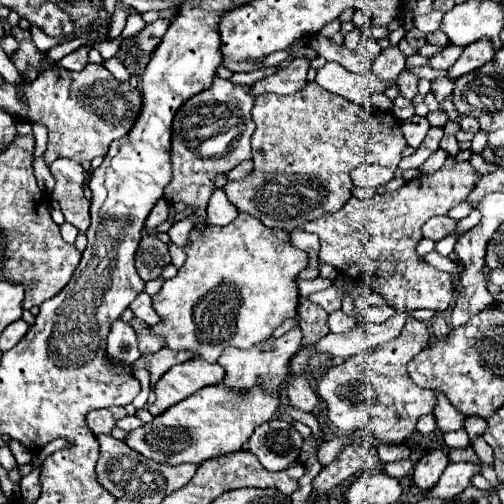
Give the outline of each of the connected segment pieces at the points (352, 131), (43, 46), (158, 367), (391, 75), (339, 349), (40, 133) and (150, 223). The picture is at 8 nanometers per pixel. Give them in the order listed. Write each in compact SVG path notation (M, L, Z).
M307 83L293 95L259 95L255 99L251 117L257 125L255 133L251 135L255 169L245 179L225 183L223 191L239 213L253 215L263 225L285 231L295 229L305 221L313 221L325 213L339 211L347 199L351 199L353 187L359 187L353 185L351 179L351 171L355 167L385 165L395 171L401 161L401 151L407 147L407 141L401 133L401 123L389 111L361 107L319 87L317 83Z
M33 25L30 26L29 31L31 33L31 40L37 47L38 51L41 51L41 52L46 52L51 47L53 47L57 44L68 42L68 41L76 38L75 35L73 35L73 33L72 33L71 35L68 35L63 40L59 40L56 38L56 41L55 41L55 39L53 37L47 36L45 33L43 33L43 31L41 31L41 29L39 29L38 27L35 27Z
M163 349L159 353L153 353L153 355L147 355L147 357L141 357L137 359L137 365L139 367L147 367L151 371L151 383L157 383L157 379L173 365L177 363L183 363L183 361L189 361L193 359L195 355L191 351L173 351L173 349Z
M387 47L373 65L373 75L379 81L393 83L397 75L405 69L405 55L399 51L399 47Z
M395 313L389 321L379 323L379 325L361 323L349 333L341 333L341 335L329 333L325 339L321 339L315 345L315 349L321 353L331 353L335 357L349 357L355 353L371 351L377 345L395 339L403 329L405 319L407 319L405 313Z
M33 121L33 123L31 123L31 127L33 127L35 141L37 141L35 157L39 157L39 155L43 155L43 153L45 153L45 147L47 147L47 127L45 127L45 125L41 125L41 123L37 123L37 121Z
M161 199L161 203L157 203L157 207L153 207L153 211L149 213L149 219L145 221L145 227L155 229L155 227L159 227L167 217L169 217L169 203L167 203L165 199Z

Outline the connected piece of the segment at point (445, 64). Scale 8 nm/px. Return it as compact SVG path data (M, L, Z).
M449 45L449 47L445 47L443 51L439 51L439 53L435 53L431 59L429 59L429 67L433 67L433 69L449 69L455 61L457 61L457 57L461 55L461 47L457 47L457 45Z

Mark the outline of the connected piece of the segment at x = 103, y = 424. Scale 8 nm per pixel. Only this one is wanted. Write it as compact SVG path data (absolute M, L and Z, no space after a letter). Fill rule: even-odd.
M111 407L111 409L97 409L97 411L91 411L87 415L87 425L89 429L99 435L99 433L105 433L109 435L111 429L115 427L115 421L125 417L127 411L123 407Z

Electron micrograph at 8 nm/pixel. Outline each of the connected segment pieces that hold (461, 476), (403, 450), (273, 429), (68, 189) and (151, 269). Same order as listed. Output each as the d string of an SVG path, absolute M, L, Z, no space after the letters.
M449 463L445 473L441 475L439 483L425 493L427 499L433 497L443 497L443 499L451 499L455 495L459 495L461 491L465 491L471 485L471 479L481 473L481 469L475 463Z
M377 445L377 453L379 453L379 459L383 463L393 463L393 461L399 461L399 459L409 459L411 455L411 449L407 445Z
M273 419L255 429L247 443L261 465L269 471L283 471L297 461L303 445L301 433L287 421Z
M55 159L49 167L57 181L57 187L51 197L59 201L65 221L75 225L81 233L87 233L89 199L83 195L83 189L81 189L81 183L85 179L83 167L71 159Z
M143 237L137 253L135 253L135 267L143 281L157 279L161 271L171 263L167 245L157 237Z

